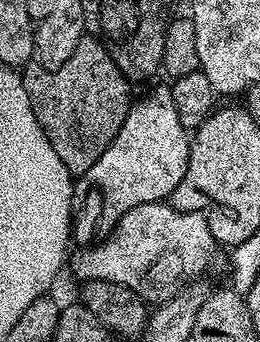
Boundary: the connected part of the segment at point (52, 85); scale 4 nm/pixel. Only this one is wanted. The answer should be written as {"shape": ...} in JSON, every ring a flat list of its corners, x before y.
{"shape":[[88,34,78,42,70,58,60,68,46,69,38,62,31,60,23,65,20,77,22,87,28,94,33,115,44,128,44,134,57,156,60,160,66,158,64,166,68,168,71,175,76,170,79,170,82,176,87,175,91,166,114,140,132,103,131,85,122,70,112,61,109,50,97,37]]}

